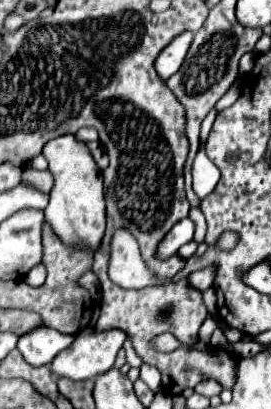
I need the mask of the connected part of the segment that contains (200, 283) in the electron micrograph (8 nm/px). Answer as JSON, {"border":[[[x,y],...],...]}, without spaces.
{"border":[[[211,267],[207,271],[195,271],[189,275],[189,285],[195,287],[197,291],[207,291],[211,287],[211,279],[213,279],[213,271]]]}

